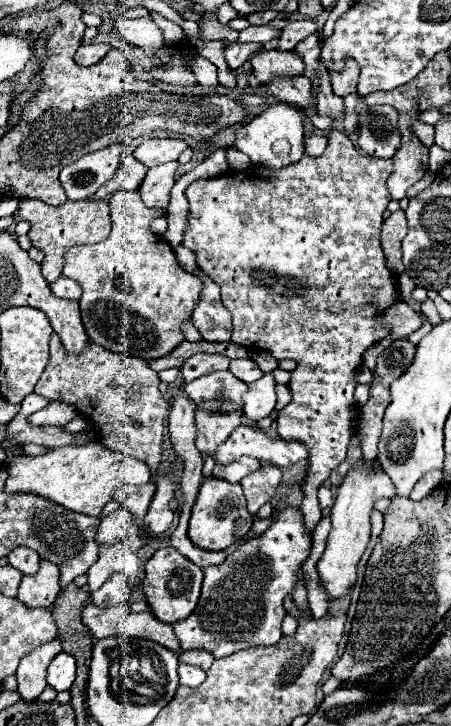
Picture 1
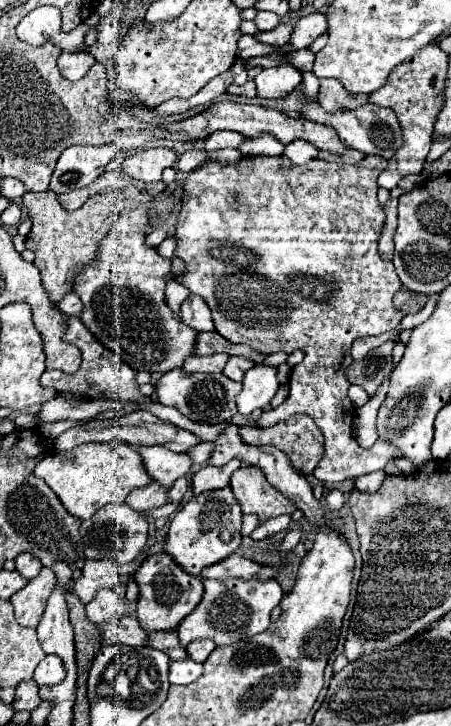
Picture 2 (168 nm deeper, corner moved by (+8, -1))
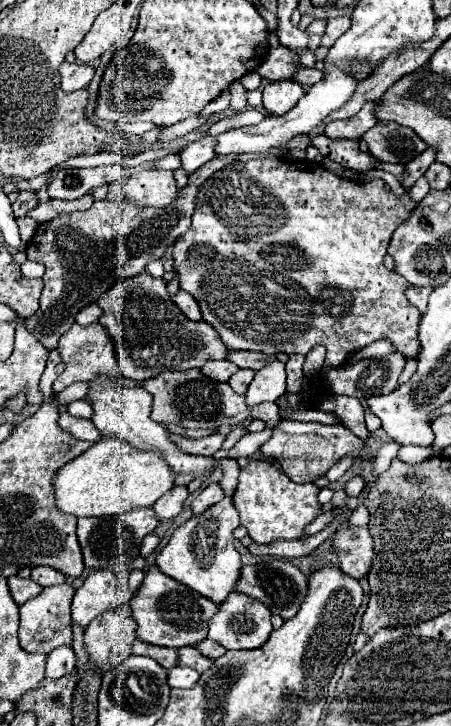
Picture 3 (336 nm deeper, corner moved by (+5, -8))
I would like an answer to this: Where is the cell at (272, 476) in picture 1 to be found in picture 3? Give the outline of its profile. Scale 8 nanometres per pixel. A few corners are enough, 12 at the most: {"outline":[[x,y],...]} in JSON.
{"outline":[[252,460],[232,496],[256,544],[304,538],[318,488]]}

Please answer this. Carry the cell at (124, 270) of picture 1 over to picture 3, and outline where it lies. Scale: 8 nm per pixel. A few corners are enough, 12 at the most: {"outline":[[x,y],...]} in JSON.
{"outline":[[148,272],[100,296],[124,378],[232,350]]}

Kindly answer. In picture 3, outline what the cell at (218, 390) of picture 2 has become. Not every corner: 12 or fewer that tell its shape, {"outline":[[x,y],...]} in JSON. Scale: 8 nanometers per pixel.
{"outline":[[200,370],[162,372],[142,382],[152,420],[238,428],[244,396]]}

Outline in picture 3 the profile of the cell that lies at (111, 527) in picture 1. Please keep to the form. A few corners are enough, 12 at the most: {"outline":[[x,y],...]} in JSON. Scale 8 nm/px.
{"outline":[[152,508],[80,518],[86,568],[122,566],[160,518]]}

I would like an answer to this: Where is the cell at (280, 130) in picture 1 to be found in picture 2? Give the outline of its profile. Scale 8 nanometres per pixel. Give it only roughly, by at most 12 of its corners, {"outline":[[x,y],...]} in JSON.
{"outline":[[217,131],[205,139],[205,151],[239,149],[247,137]]}

